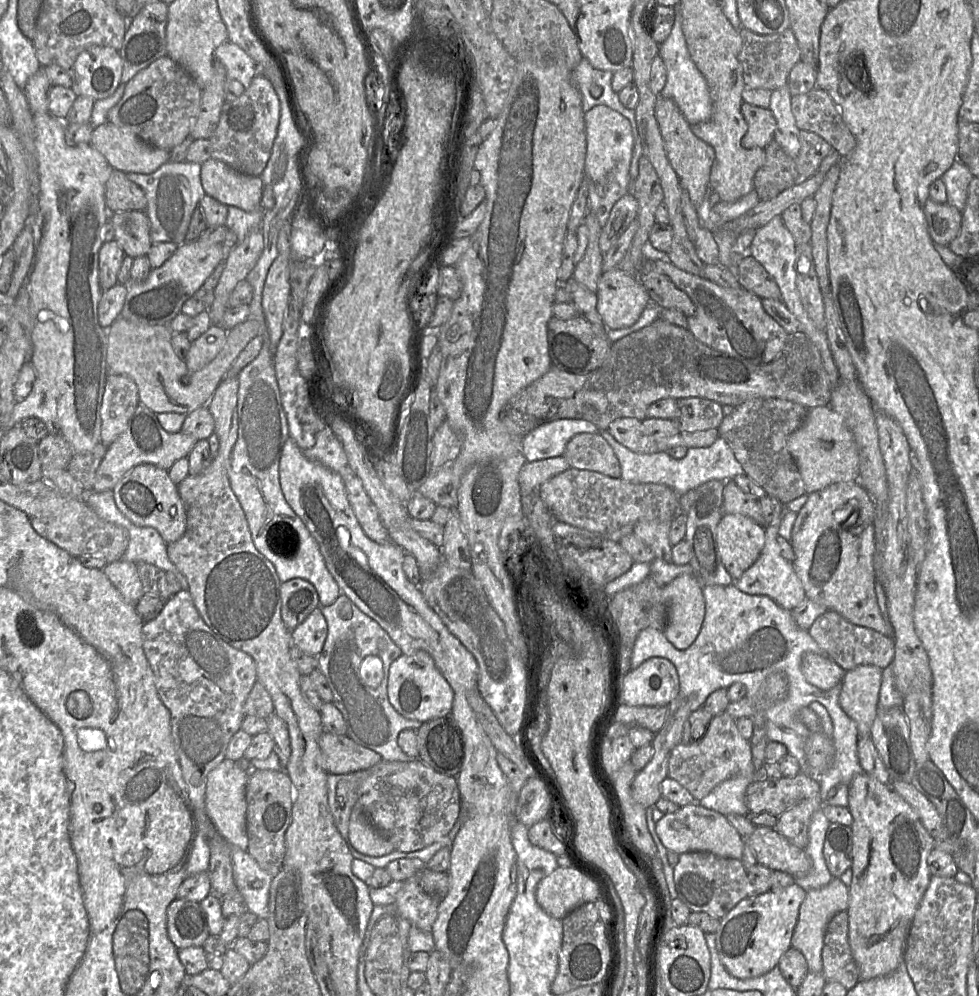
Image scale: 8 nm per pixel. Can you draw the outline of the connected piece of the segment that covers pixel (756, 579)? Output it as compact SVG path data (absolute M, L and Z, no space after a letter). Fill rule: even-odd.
M774 521L766 527L765 544L759 558L740 578L733 581L733 585L742 592L750 595L767 596L782 608L792 611L807 598L804 586L792 562L784 559L780 554L780 548L777 542L780 521Z

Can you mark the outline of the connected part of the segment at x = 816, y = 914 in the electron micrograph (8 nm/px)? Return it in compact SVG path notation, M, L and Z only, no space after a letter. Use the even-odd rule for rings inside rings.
M833 877L828 885L806 892L800 909L797 924L793 931L791 946L801 951L805 956L808 969L814 973L823 972L822 949L824 936L830 920L841 911L847 911L849 890L840 878Z

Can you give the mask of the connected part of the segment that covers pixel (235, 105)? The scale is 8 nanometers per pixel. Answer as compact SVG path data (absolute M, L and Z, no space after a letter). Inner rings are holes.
M261 73L252 80L249 88L237 99L225 102L217 128L210 138L211 158L227 164L239 173L248 176L261 176L270 158L280 117L280 101L272 83Z

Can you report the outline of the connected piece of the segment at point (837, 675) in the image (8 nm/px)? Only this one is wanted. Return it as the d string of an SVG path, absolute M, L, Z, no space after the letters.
M812 652L802 656L801 671L808 683L825 691L840 683L846 673L827 655Z

